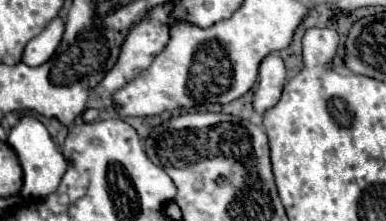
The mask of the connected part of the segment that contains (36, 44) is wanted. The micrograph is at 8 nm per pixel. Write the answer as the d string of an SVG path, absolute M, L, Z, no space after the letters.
M57 16L57 18L53 18L53 20L41 30L41 34L37 34L37 36L25 46L23 62L25 62L27 66L31 66L31 68L45 64L45 62L53 56L53 52L57 50L61 38L63 38L63 20Z

